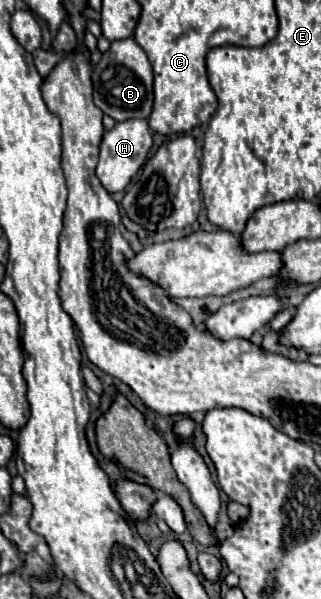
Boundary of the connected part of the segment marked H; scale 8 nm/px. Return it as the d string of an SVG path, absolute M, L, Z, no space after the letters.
M125 120L125 122L117 122L113 130L107 130L103 136L103 142L101 142L99 164L95 170L103 188L109 194L125 190L127 184L131 182L131 178L145 164L151 146L153 146L153 136L151 136L151 130L147 126L147 120Z

